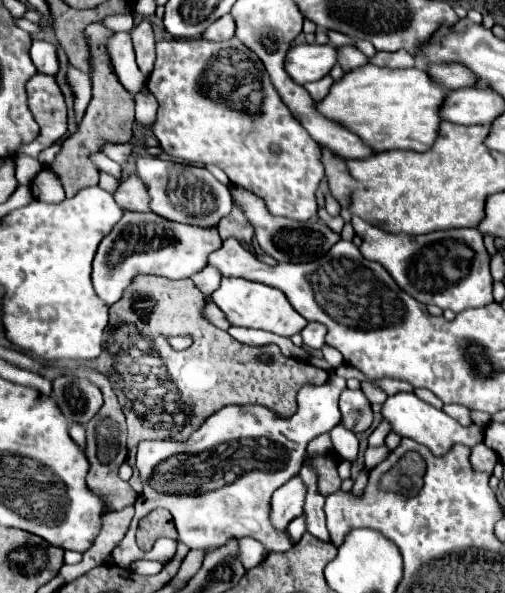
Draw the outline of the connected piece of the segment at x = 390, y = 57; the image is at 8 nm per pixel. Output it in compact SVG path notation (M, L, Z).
M404 50L398 52L376 52L374 58L370 58L374 66L384 66L384 68L410 68L416 66L416 60L406 54Z

